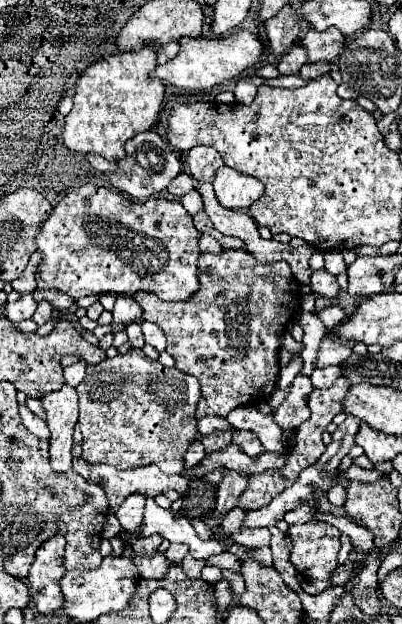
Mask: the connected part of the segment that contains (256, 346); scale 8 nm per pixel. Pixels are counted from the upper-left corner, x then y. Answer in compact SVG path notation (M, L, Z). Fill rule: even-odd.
M224 249L218 255L202 253L200 261L200 289L186 301L170 303L158 299L154 293L140 291L136 295L138 305L144 309L144 319L156 323L166 339L166 351L174 357L176 369L190 373L198 379L202 387L202 397L198 401L196 419L200 421L206 415L226 417L232 409L242 405L264 403L270 393L276 389L280 365L278 365L278 331L288 323L298 309L298 283L292 277L292 271L286 261L278 263L258 263L248 251Z

